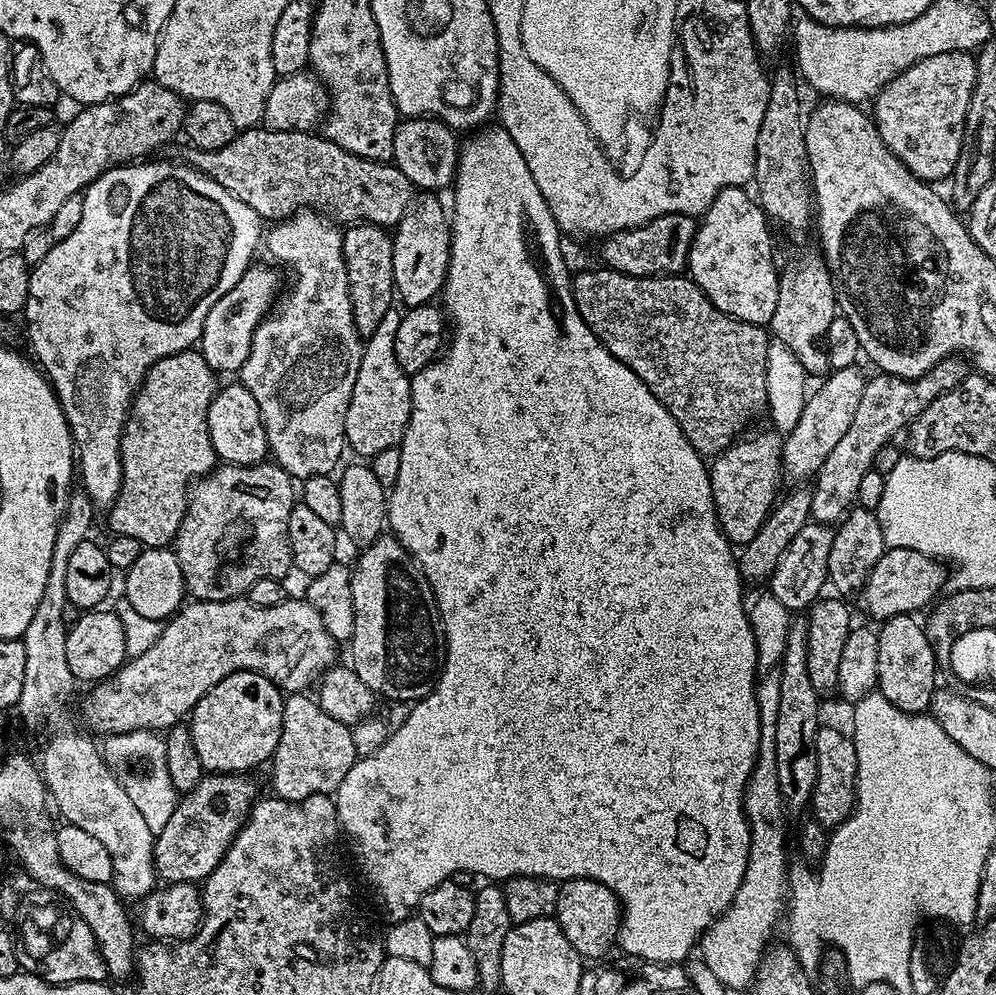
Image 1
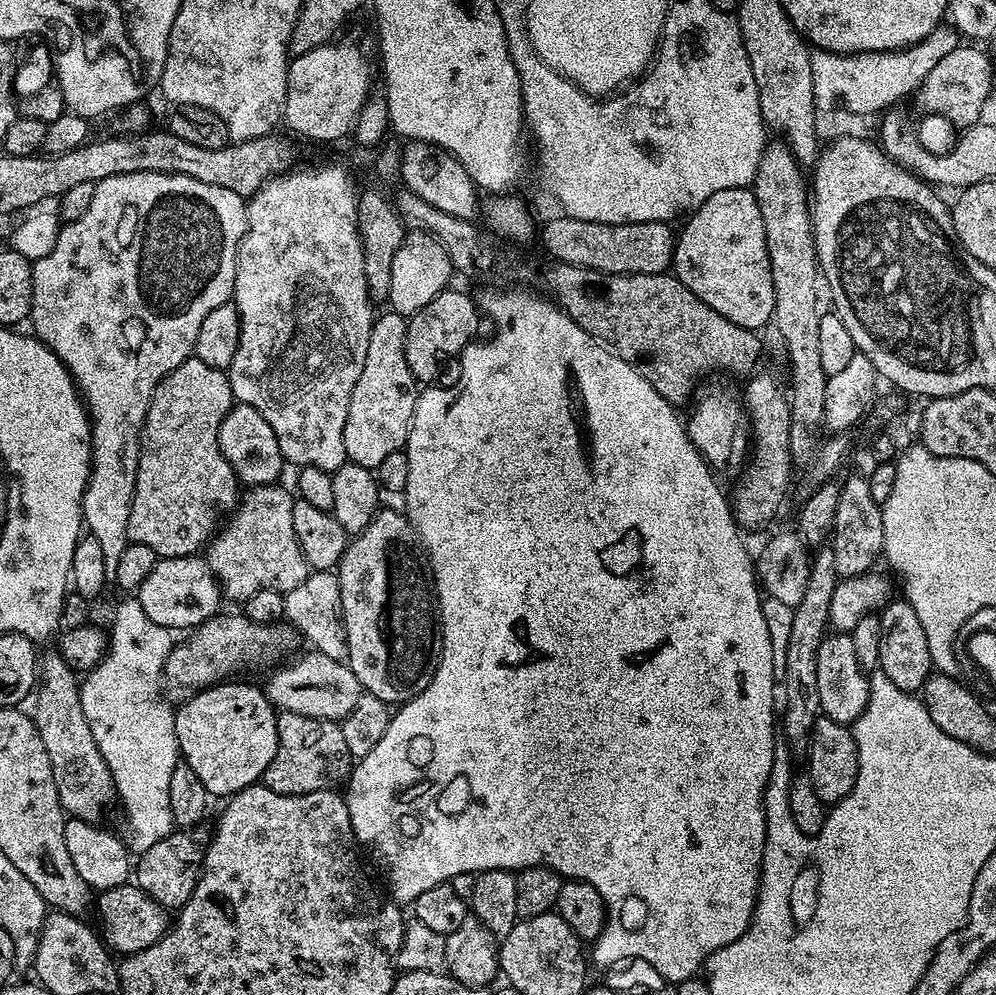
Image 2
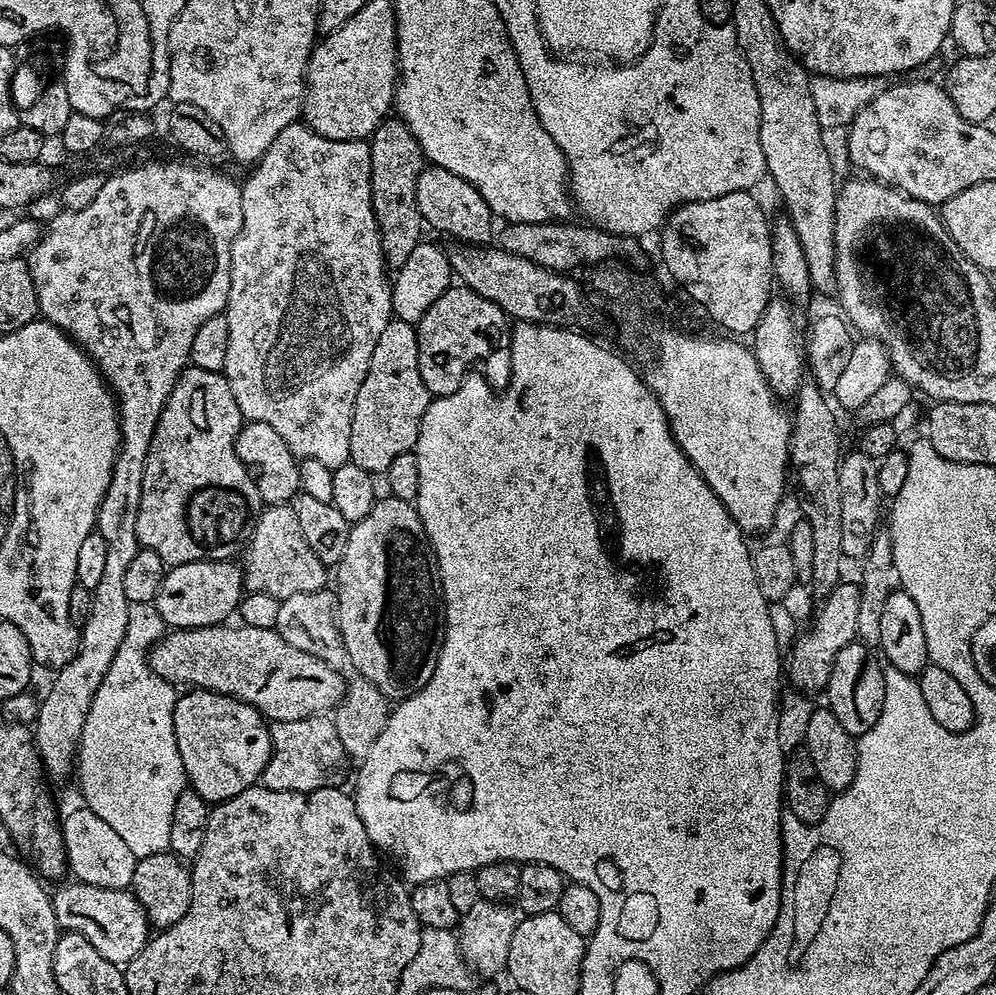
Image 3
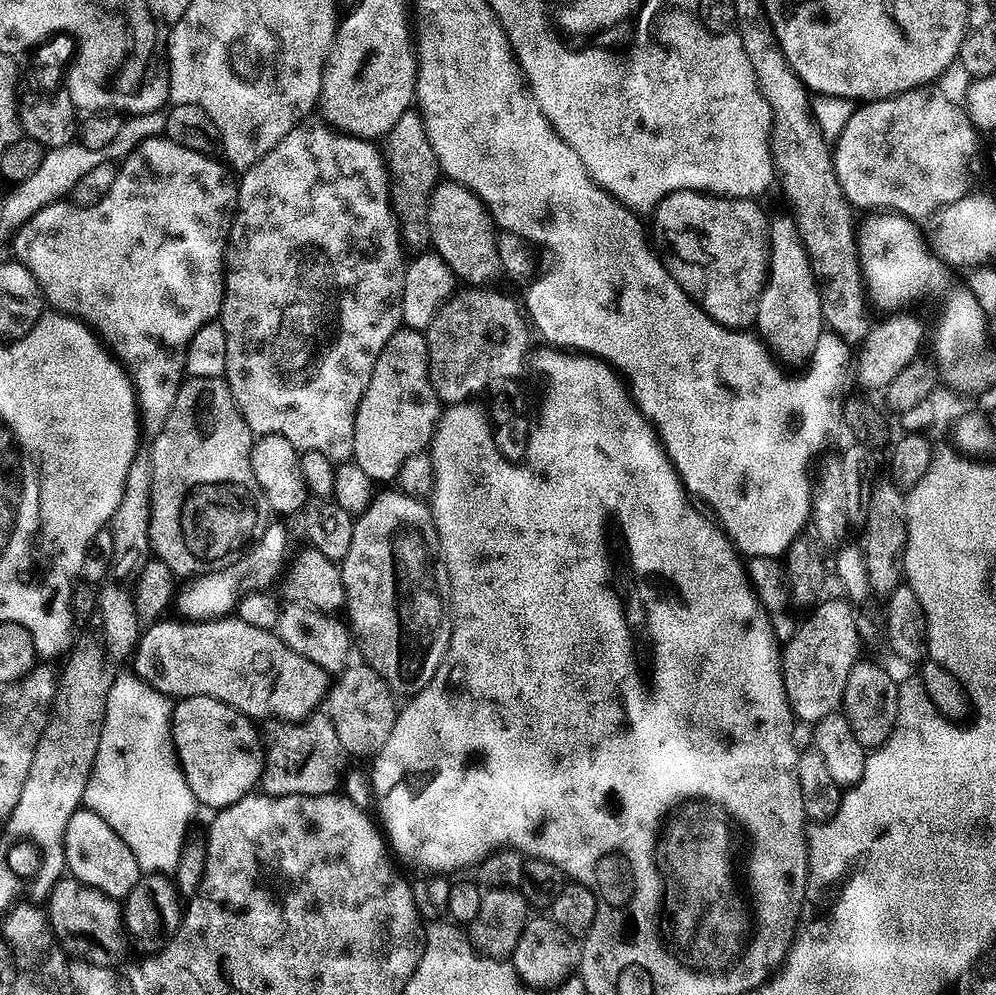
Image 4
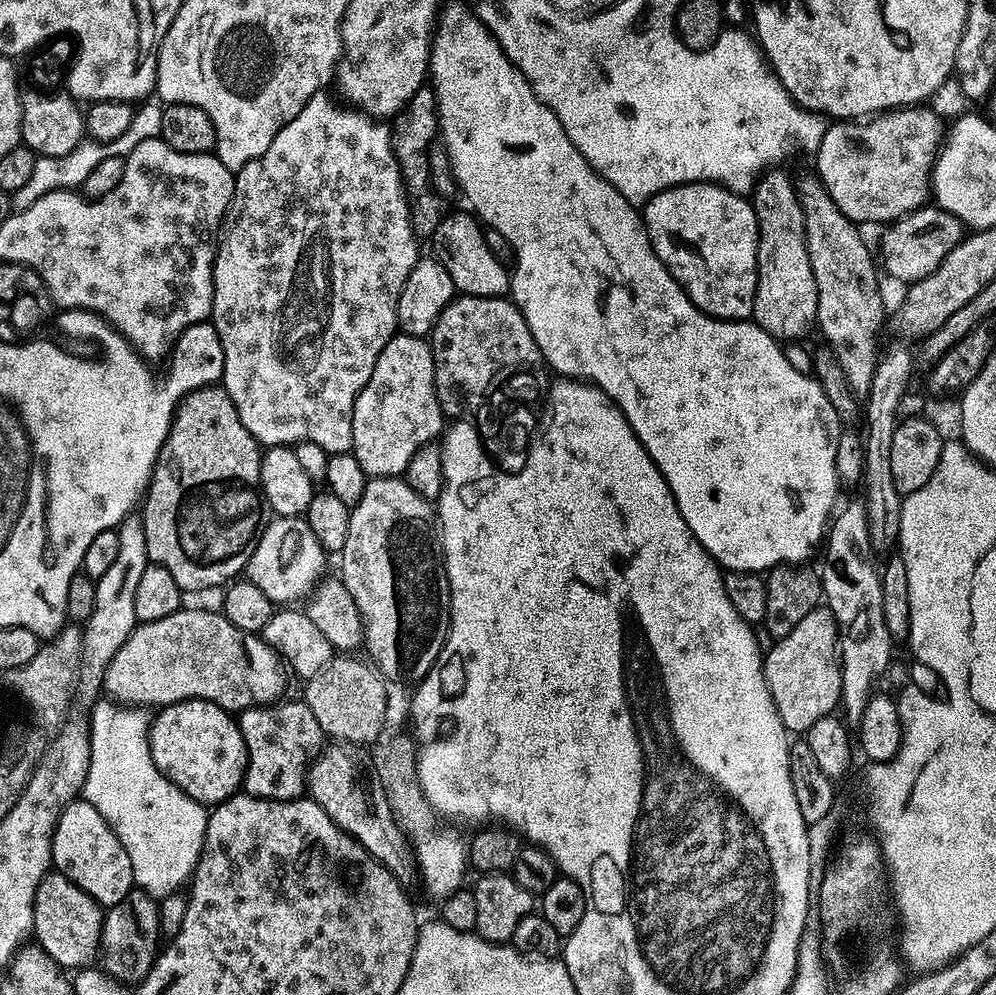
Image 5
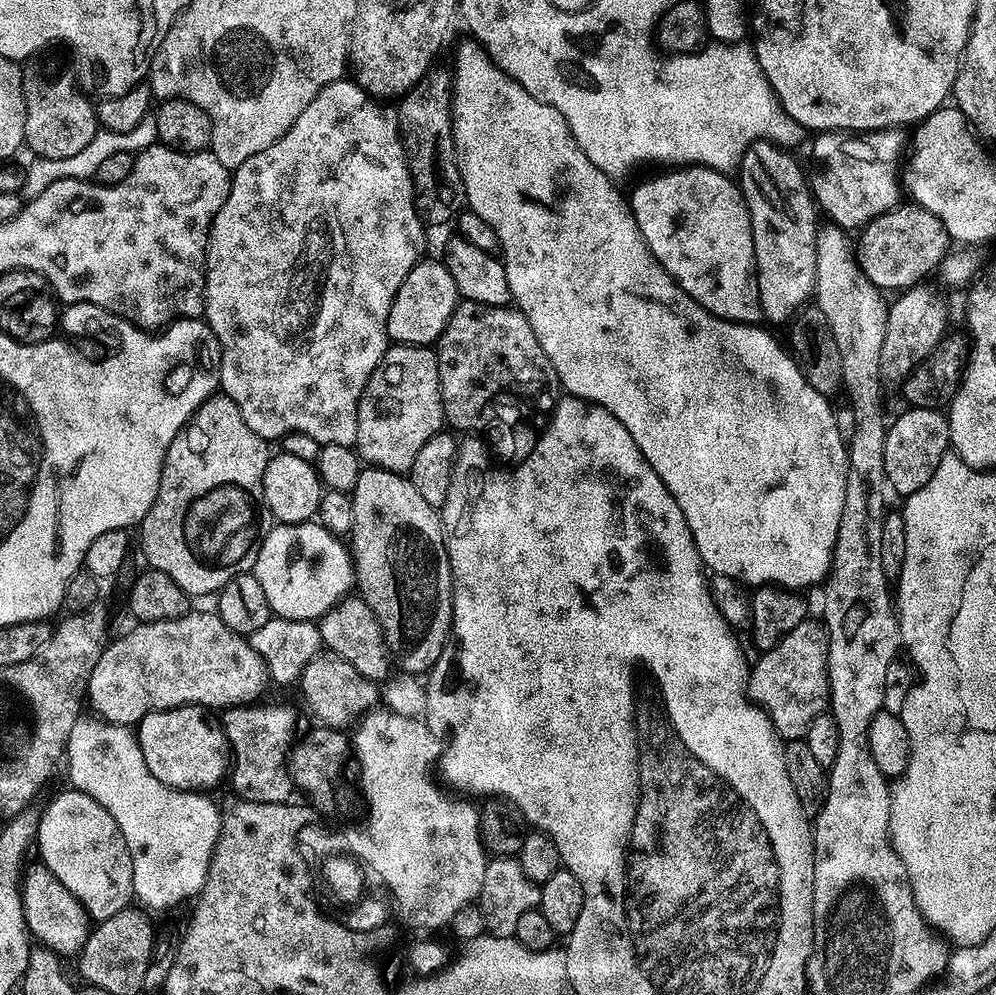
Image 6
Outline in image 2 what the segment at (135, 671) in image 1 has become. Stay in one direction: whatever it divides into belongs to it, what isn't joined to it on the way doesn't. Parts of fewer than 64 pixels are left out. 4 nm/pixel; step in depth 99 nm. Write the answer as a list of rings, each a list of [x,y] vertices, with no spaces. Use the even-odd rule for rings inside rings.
[[[217,614],[203,621],[187,633],[184,641],[173,643],[172,652],[164,662],[163,687],[166,689],[166,696],[169,701],[183,702],[190,697],[202,692],[213,684],[221,683],[231,672],[236,672],[239,668],[244,668],[247,664],[268,664],[271,660],[283,661],[287,652],[292,652],[296,648],[296,643],[301,643],[302,637],[291,624],[287,622],[277,622],[274,624],[259,624],[252,622],[243,614],[236,616],[224,616]]]

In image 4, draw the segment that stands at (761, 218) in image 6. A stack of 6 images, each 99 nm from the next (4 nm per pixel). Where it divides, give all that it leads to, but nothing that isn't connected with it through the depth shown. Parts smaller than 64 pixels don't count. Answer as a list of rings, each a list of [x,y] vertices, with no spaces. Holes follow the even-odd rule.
[[[788,214],[773,215],[768,222],[768,275],[758,302],[754,328],[781,361],[789,360],[792,364],[807,361],[826,332],[820,285],[800,241],[798,226]]]

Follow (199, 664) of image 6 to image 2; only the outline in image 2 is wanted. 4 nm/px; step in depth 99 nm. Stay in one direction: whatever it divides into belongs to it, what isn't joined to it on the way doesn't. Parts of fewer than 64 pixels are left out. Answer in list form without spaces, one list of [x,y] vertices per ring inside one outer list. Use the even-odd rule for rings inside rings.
[[[315,650],[309,653],[290,664],[281,665],[282,668],[265,682],[268,699],[281,711],[316,717],[319,720],[343,721],[363,696],[361,683],[345,661],[332,659]]]

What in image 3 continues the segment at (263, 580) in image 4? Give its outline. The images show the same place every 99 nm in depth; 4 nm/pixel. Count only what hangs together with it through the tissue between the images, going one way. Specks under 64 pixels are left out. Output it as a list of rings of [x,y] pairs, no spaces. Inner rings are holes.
[[[199,560],[173,565],[156,591],[156,609],[171,629],[205,628],[225,623],[244,595],[243,567],[232,560]]]

